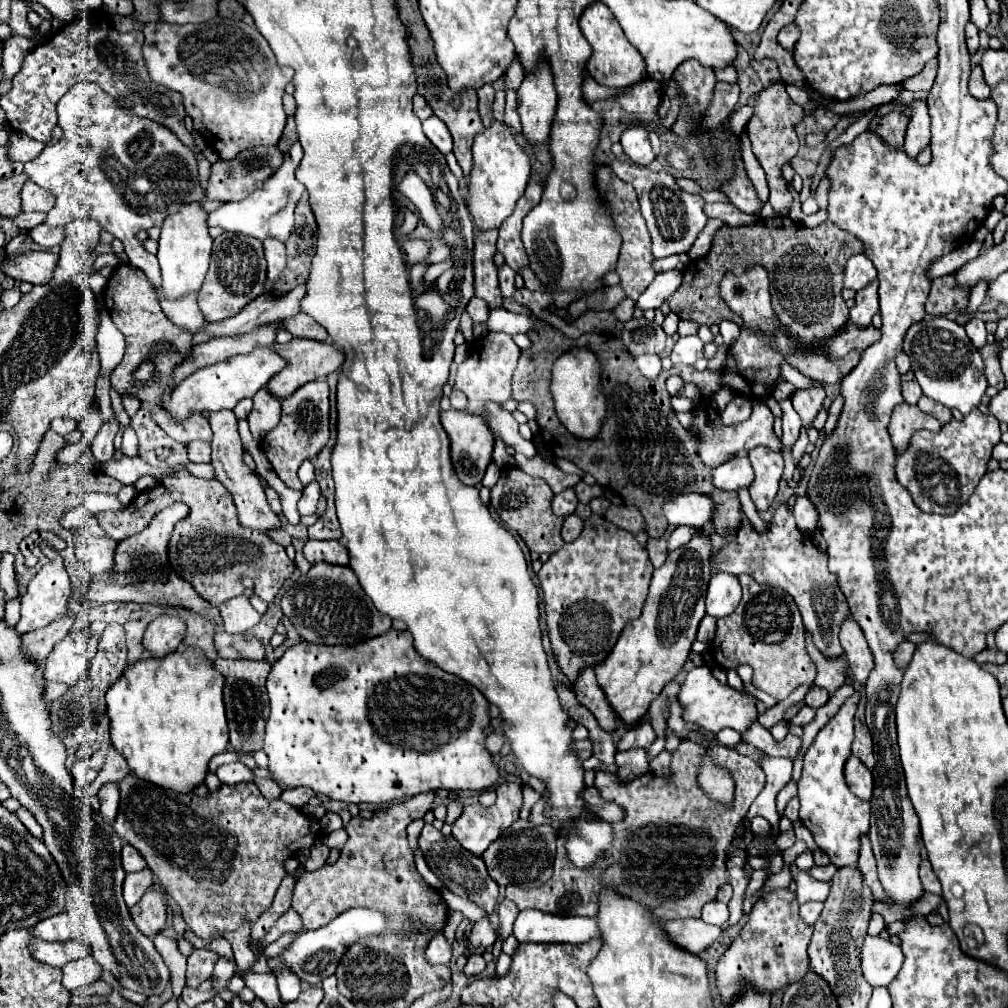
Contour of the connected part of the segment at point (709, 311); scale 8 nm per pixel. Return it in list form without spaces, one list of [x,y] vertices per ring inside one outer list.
[[[783,216],[757,220],[753,224],[737,228],[723,226],[713,238],[709,256],[697,258],[695,262],[691,260],[687,264],[687,268],[683,270],[681,286],[665,302],[681,320],[695,320],[707,326],[719,324],[723,320],[733,320],[741,326],[739,316],[723,316],[723,298],[719,294],[719,284],[725,272],[743,272],[747,266],[759,264],[769,272],[773,310],[779,314],[781,324],[789,330],[789,336],[803,344],[803,352],[799,356],[789,356],[789,364],[809,378],[835,384],[841,382],[859,364],[861,352],[855,350],[845,358],[825,360],[825,356],[813,344],[835,336],[835,332],[839,332],[839,328],[843,328],[843,322],[847,322],[849,318],[849,308],[845,306],[841,290],[843,270],[847,260],[853,256],[853,246],[855,254],[863,252],[861,242],[851,232],[835,226],[831,220],[825,220],[815,228],[807,228]]]

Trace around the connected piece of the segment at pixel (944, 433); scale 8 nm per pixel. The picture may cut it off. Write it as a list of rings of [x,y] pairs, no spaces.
[[[979,410],[967,414],[963,422],[951,420],[939,434],[915,432],[907,452],[897,454],[897,480],[909,490],[913,502],[929,514],[955,514],[973,494],[975,486],[987,472],[993,446],[1001,440],[999,422]]]

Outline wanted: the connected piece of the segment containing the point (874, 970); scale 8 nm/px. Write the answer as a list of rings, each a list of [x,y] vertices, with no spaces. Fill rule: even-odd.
[[[865,936],[861,950],[861,968],[873,988],[885,988],[897,976],[903,964],[903,952],[897,944],[879,936]]]

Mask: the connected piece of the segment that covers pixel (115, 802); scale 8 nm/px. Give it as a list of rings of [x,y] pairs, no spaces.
[[[117,782],[103,784],[99,790],[99,802],[101,802],[101,816],[113,824],[119,806],[119,784]]]

